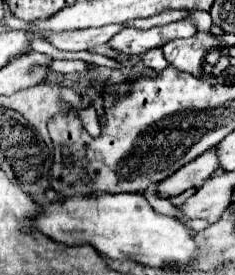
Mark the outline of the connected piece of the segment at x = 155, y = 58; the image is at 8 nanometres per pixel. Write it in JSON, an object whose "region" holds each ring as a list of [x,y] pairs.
{"region":[[[154,48],[140,57],[140,61],[156,71],[162,71],[168,65],[161,48]]]}

